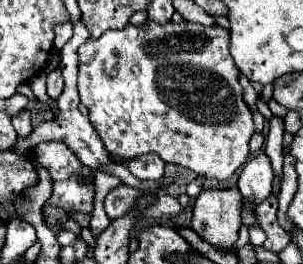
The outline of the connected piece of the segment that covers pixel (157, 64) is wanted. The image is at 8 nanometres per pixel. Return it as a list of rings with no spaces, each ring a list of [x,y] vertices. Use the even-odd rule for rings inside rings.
[[[147,21],[143,27],[127,25],[125,29],[109,29],[105,31],[97,41],[85,41],[79,49],[79,77],[77,77],[79,97],[81,103],[89,109],[89,121],[99,133],[101,141],[109,149],[109,153],[121,157],[121,159],[135,159],[145,153],[157,153],[167,163],[177,163],[183,167],[189,167],[197,175],[207,175],[215,179],[229,179],[247,159],[249,159],[249,141],[255,133],[255,123],[251,117],[251,109],[243,101],[243,89],[239,85],[239,69],[233,63],[233,57],[229,55],[229,31],[219,25],[197,25],[197,23],[169,23],[169,25],[157,25],[153,21]]]

